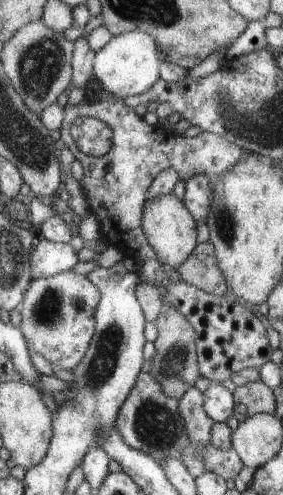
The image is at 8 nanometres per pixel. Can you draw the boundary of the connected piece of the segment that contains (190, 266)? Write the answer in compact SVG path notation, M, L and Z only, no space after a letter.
M210 242L198 243L193 253L177 268L181 280L204 292L224 297L229 295L226 279L219 269L215 248Z

